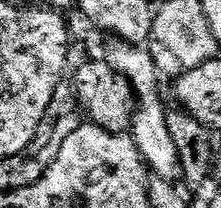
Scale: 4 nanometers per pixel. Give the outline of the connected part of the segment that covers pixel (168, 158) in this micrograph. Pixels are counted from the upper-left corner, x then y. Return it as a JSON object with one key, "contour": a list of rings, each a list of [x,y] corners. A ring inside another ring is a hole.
{"contour":[[[116,39],[109,45],[104,60],[111,70],[121,74],[129,82],[138,98],[138,104],[131,117],[130,136],[142,156],[143,164],[153,176],[174,183],[182,177],[182,168],[179,165],[177,149],[166,128],[166,107],[160,103],[156,65],[145,49],[143,46],[129,45]]]}

